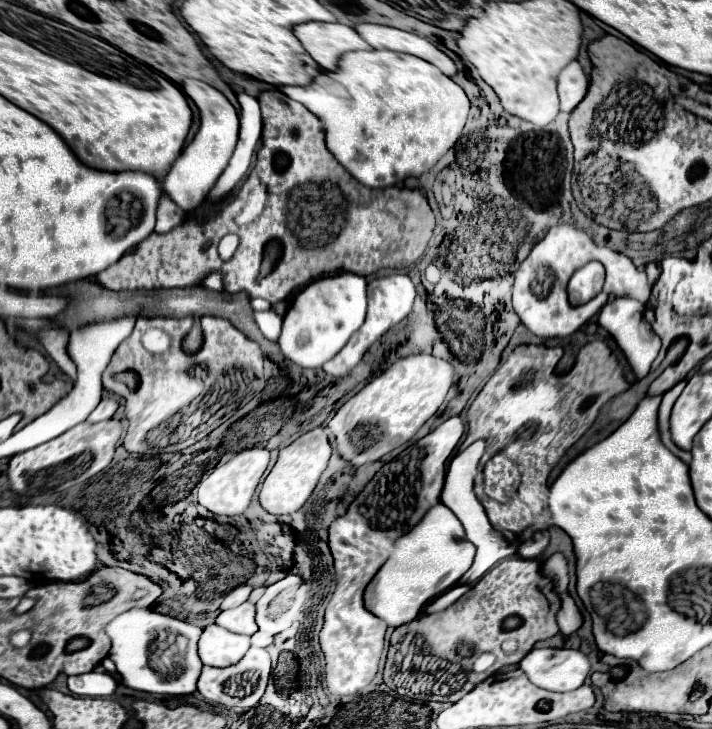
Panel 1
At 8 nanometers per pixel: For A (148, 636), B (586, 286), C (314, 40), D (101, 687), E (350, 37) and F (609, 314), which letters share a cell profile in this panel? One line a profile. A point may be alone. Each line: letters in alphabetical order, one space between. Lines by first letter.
A
B
C E
D
F

